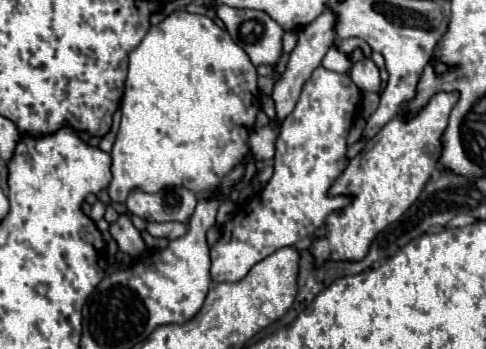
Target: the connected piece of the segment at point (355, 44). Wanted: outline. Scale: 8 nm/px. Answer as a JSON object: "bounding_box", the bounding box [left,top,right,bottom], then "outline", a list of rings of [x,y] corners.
{"bounding_box":[336,39,372,57],"outline":[[[338,39],[336,45],[338,45],[344,53],[354,53],[356,49],[360,49],[366,57],[370,57],[370,53],[372,53],[372,51],[370,51],[370,45],[368,45],[364,39],[344,39],[344,41]]]}

